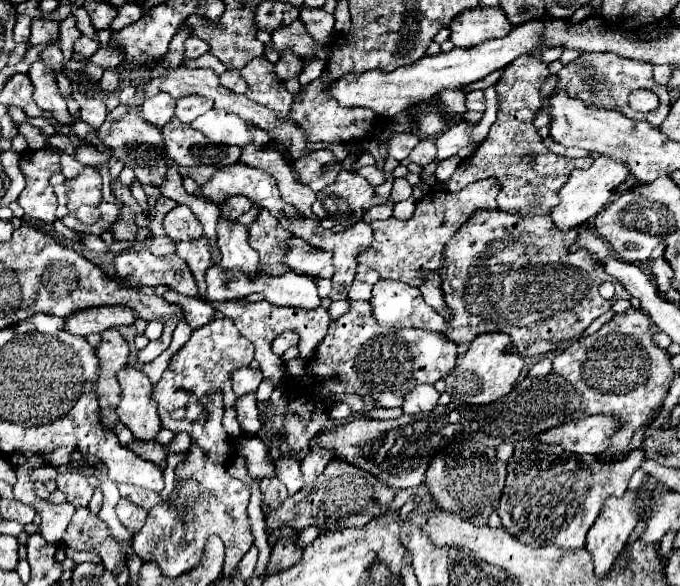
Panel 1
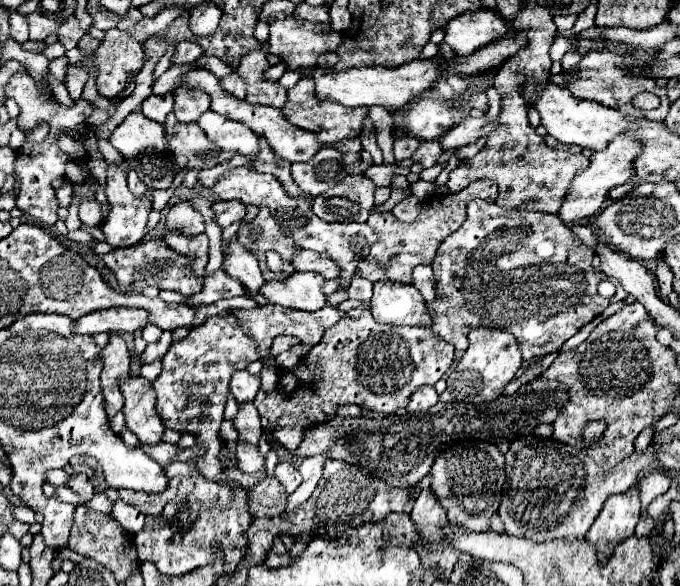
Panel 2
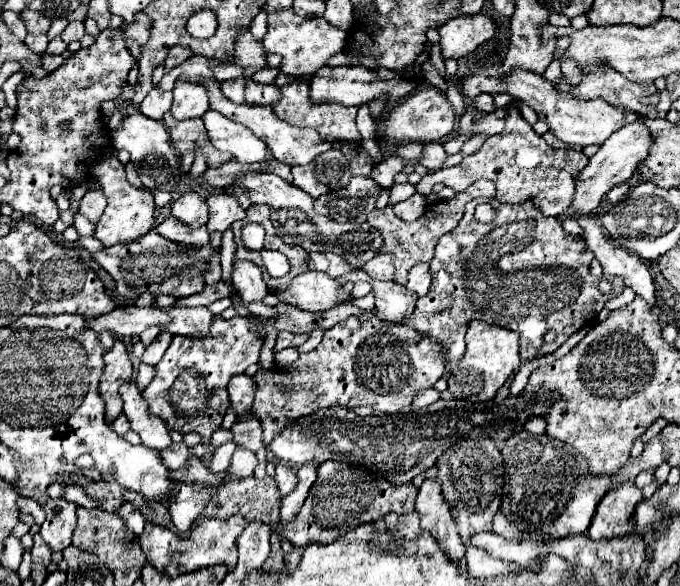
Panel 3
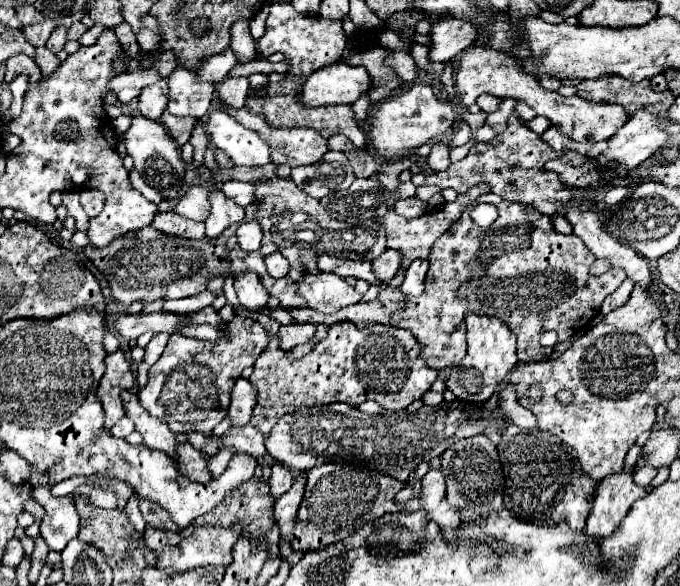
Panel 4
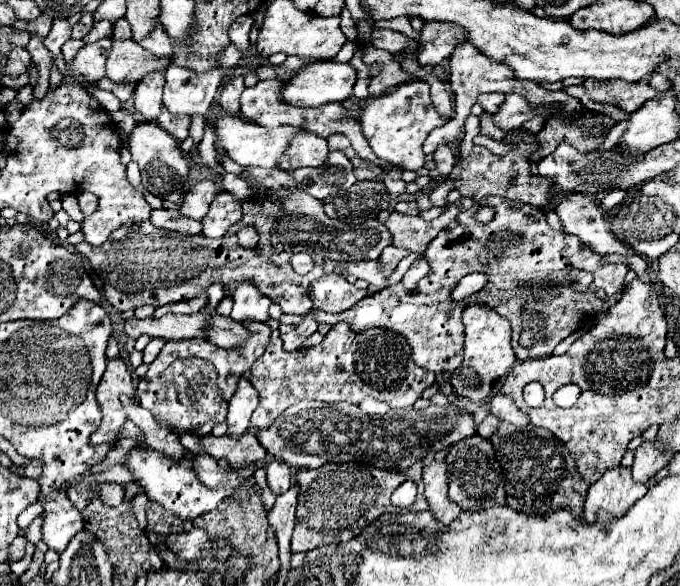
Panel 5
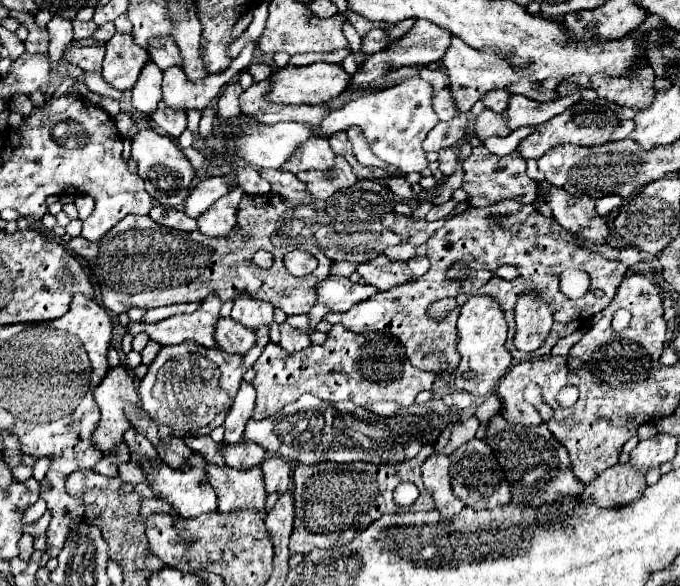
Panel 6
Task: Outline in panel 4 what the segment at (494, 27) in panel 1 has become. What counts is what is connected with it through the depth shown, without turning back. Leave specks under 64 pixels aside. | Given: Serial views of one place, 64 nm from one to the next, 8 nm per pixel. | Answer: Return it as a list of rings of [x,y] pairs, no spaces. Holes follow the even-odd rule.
[[[442,18],[432,24],[432,30],[428,34],[430,38],[430,52],[428,58],[432,62],[448,62],[466,48],[470,48],[480,32],[472,28],[472,24],[464,24],[462,20],[448,20]]]

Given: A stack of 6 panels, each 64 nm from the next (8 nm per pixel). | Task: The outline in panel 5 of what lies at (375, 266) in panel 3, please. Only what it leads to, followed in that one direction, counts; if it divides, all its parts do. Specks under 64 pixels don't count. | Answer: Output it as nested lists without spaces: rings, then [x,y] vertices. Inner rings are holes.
[[[388,246],[384,252],[382,252],[382,256],[380,256],[380,262],[382,262],[382,268],[388,268],[388,270],[392,270],[392,268],[396,268],[398,266],[398,262],[402,260],[402,258],[406,258],[410,254],[410,250],[406,250],[406,248],[396,248],[396,246]]]

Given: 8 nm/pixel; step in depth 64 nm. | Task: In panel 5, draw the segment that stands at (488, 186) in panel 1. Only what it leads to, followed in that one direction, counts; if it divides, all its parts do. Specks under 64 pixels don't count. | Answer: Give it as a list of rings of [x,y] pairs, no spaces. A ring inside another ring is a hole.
[[[460,198],[458,204],[450,204],[448,210],[432,222],[426,222],[420,216],[404,216],[404,214],[392,212],[386,222],[386,228],[390,230],[392,240],[394,240],[392,244],[398,248],[408,248],[416,254],[424,254],[430,240],[434,240],[436,234],[442,228],[446,228],[450,224],[450,220],[454,220],[456,214],[460,210],[464,210],[466,206],[472,206],[472,200]]]

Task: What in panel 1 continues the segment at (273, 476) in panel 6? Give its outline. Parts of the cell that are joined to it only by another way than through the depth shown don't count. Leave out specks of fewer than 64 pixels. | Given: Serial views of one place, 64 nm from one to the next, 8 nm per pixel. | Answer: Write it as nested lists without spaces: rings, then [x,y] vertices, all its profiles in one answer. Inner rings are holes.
[[[282,456],[280,460],[276,460],[274,464],[276,468],[276,476],[284,482],[284,486],[288,488],[288,494],[296,494],[304,482],[302,482],[302,472],[300,472],[300,462],[294,460],[294,458],[288,458],[288,456]]]

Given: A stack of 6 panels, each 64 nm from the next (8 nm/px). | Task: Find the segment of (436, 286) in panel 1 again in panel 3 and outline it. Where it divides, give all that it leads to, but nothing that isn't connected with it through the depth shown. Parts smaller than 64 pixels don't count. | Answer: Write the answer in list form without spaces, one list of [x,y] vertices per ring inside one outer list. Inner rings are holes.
[[[418,262],[412,266],[412,270],[408,272],[408,290],[416,292],[418,296],[424,296],[430,288],[430,268],[426,262]]]

